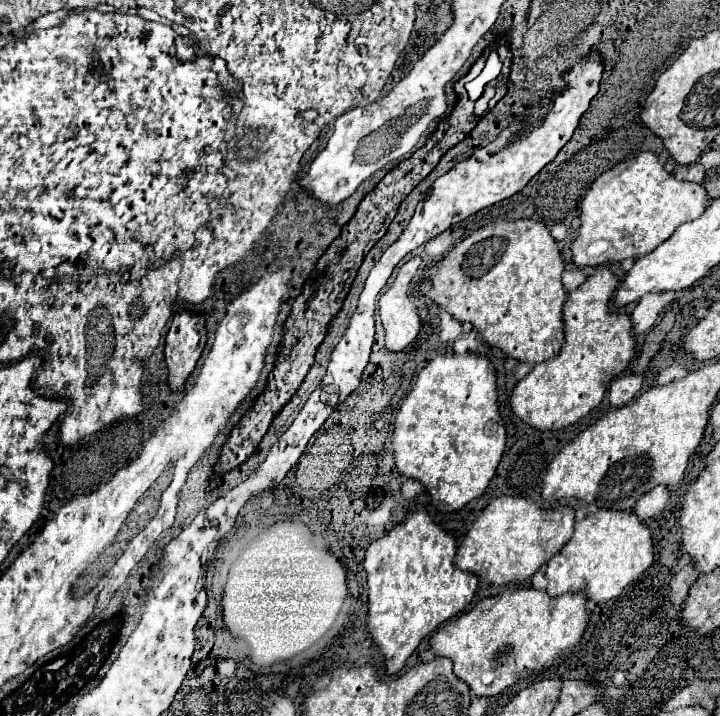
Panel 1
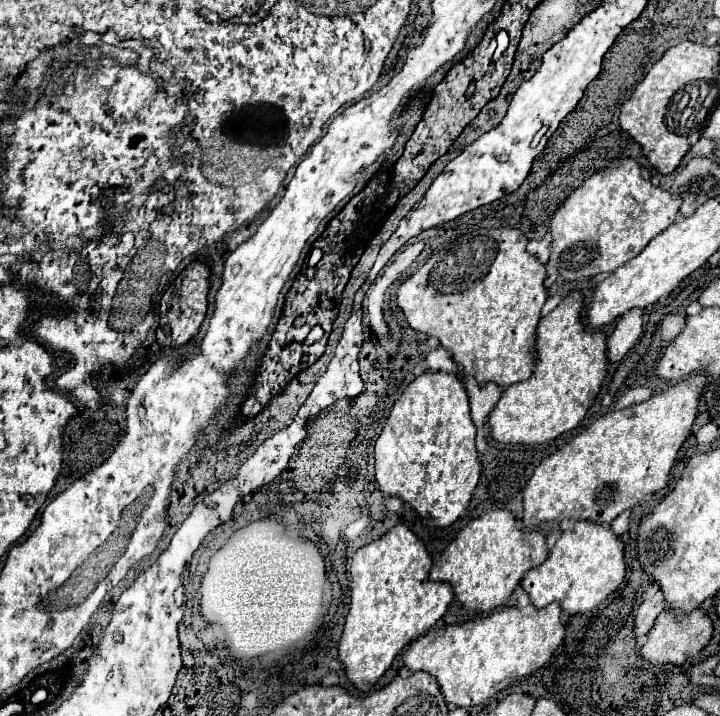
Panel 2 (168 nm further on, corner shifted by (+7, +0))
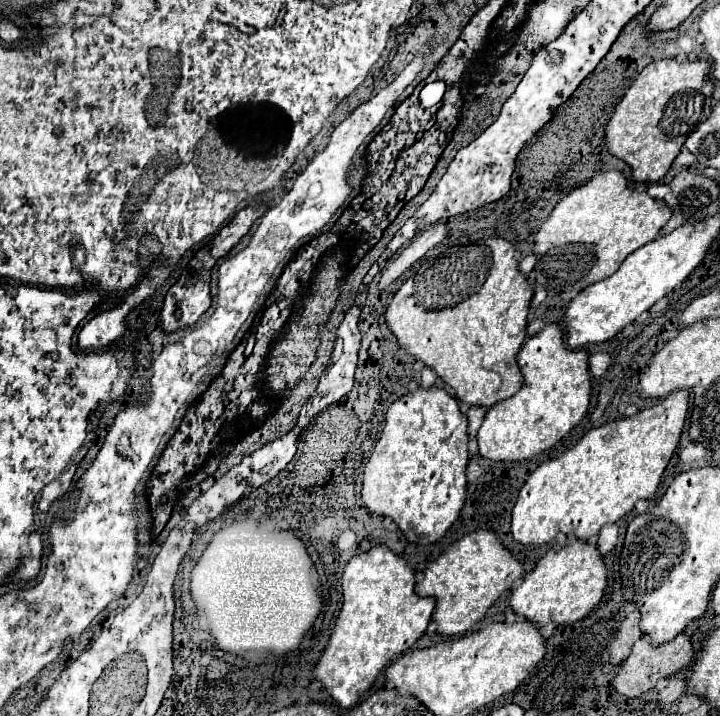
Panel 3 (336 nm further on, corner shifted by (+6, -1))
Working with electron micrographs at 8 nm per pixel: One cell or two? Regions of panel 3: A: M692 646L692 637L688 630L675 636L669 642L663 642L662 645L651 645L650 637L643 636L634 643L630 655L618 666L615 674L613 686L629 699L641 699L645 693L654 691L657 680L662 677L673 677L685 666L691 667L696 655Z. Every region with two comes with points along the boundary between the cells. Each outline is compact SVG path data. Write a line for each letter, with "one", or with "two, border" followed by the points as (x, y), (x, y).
A: one

